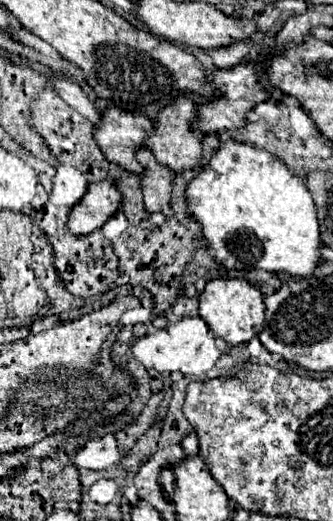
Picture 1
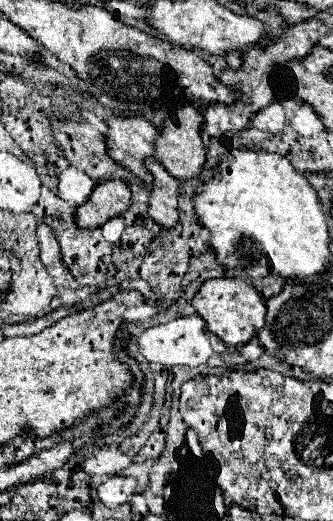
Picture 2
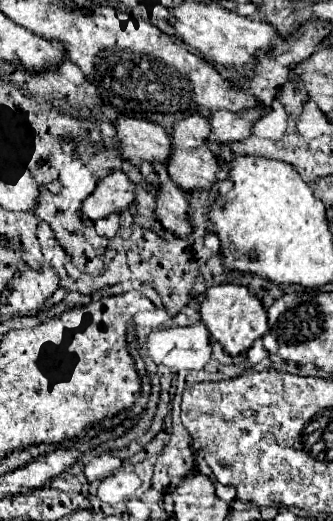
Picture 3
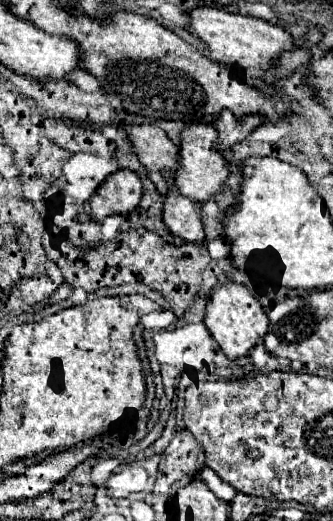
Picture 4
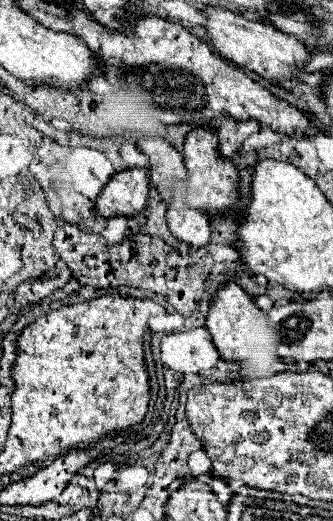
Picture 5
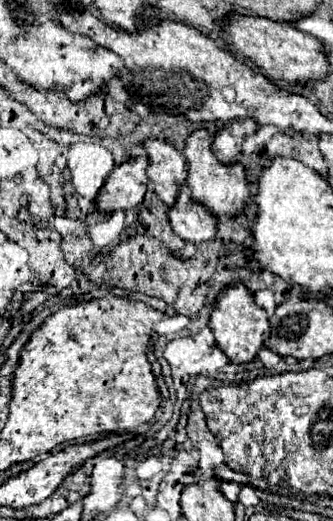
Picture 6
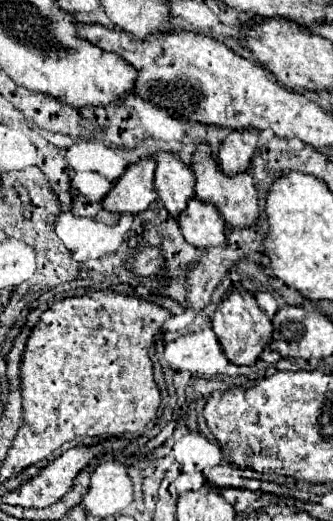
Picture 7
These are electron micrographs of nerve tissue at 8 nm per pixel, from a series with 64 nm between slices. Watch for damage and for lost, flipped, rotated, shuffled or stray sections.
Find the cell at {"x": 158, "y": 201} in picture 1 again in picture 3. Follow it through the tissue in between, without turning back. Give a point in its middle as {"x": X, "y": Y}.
{"x": 171, "y": 201}

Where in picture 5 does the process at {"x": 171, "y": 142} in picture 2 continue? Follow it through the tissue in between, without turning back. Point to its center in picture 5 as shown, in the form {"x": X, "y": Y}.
{"x": 212, "y": 183}

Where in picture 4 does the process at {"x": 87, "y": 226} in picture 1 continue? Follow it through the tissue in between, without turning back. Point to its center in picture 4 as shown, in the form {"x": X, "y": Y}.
{"x": 121, "y": 194}

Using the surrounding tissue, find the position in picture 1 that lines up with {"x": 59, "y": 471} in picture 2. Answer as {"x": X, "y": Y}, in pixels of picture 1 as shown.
{"x": 53, "y": 468}

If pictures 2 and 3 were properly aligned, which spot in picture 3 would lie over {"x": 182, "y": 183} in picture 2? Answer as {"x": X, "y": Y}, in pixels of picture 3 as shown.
{"x": 181, "y": 182}

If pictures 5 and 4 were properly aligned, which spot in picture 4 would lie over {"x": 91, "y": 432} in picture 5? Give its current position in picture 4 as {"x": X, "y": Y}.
{"x": 90, "y": 431}

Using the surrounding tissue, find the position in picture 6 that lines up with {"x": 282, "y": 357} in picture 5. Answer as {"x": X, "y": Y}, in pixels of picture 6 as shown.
{"x": 282, "y": 356}

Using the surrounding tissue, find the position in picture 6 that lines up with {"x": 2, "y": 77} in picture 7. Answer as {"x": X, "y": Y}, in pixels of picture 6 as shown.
{"x": 7, "y": 76}

